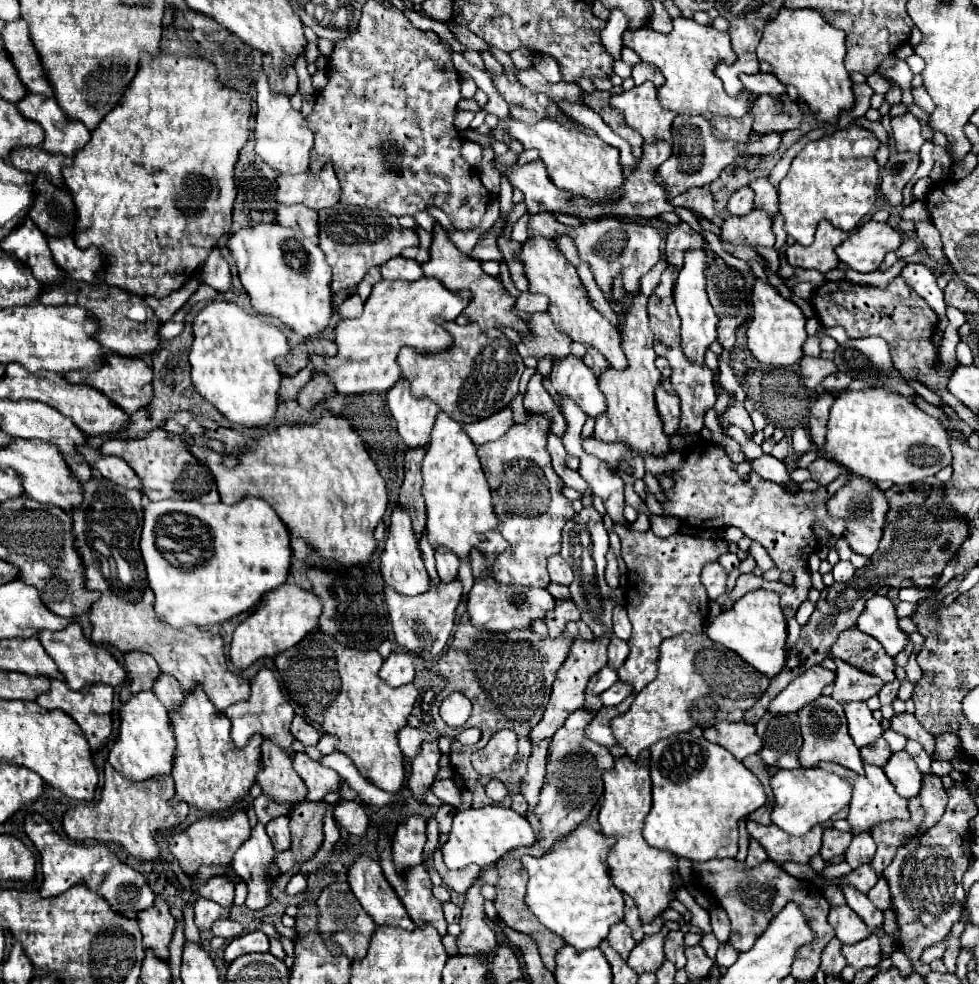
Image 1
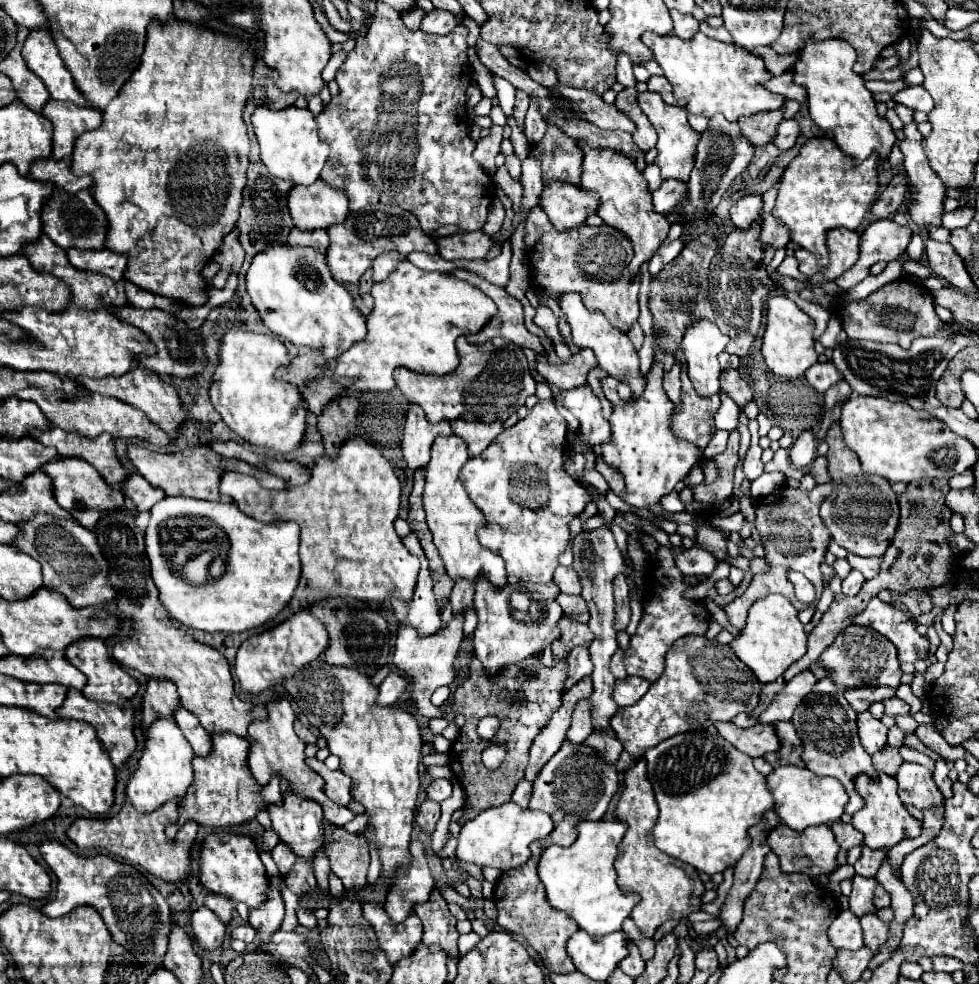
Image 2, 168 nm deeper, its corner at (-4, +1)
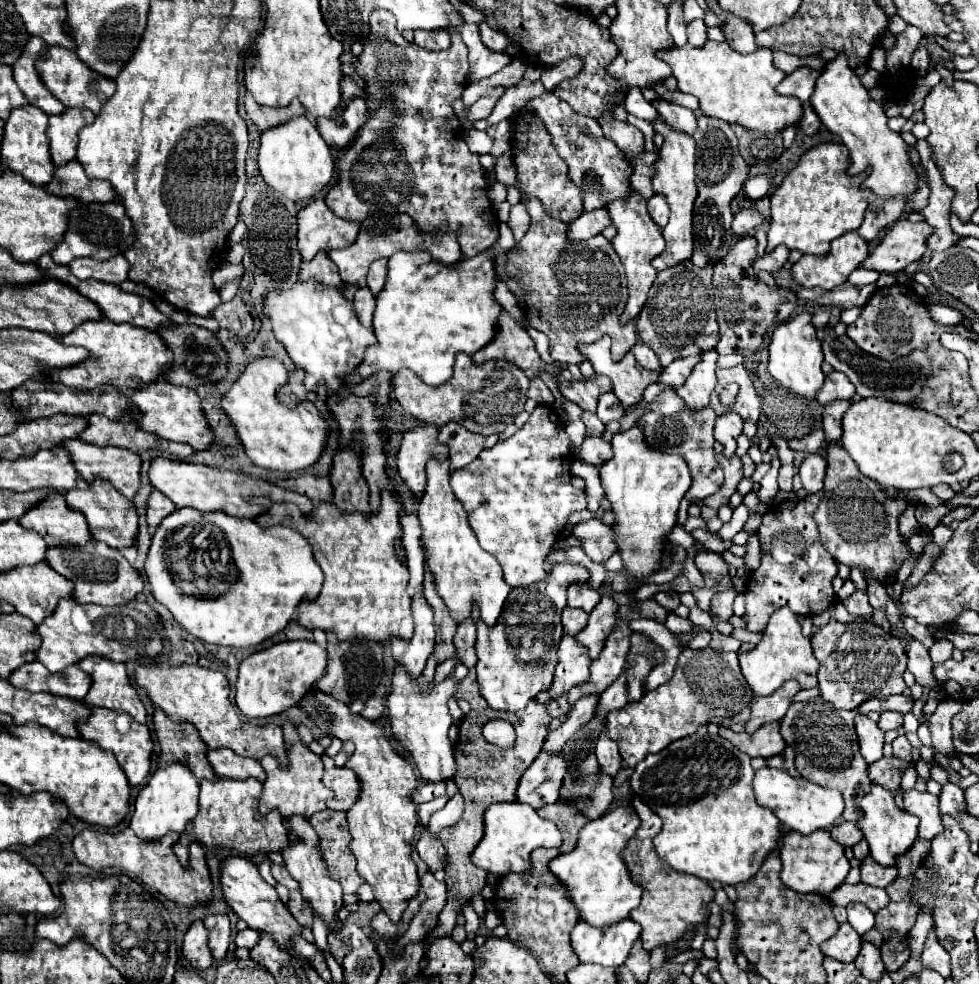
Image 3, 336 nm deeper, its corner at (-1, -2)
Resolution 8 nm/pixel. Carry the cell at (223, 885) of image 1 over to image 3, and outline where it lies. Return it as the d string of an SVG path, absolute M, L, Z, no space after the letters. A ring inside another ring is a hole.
M211 914L203 918L203 924L209 930L209 948L213 962L219 962L225 958L229 948L229 936L231 936L229 918L225 914Z

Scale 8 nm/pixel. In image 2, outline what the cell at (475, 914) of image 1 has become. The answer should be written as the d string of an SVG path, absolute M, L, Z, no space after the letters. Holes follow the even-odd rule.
M470 931L468 935L460 935L460 939L458 939L458 951L460 951L460 955L466 955L468 949L472 949L478 941L480 941L480 935L474 933L474 931Z

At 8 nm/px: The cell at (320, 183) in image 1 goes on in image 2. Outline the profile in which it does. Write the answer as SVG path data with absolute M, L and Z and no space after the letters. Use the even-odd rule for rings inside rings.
M322 179L304 187L294 185L288 193L292 221L300 229L328 229L348 215L348 199L342 191L328 187Z

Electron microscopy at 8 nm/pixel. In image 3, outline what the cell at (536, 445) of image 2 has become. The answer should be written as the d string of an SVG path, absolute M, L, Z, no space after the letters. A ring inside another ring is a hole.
M537 406L527 424L517 430L509 440L497 442L491 450L483 450L469 466L451 474L451 488L463 504L469 526L473 528L481 548L497 558L505 572L505 582L511 588L529 586L545 576L543 562L557 544L567 516L587 508L587 496L571 484L573 452L565 434L565 424L551 406Z

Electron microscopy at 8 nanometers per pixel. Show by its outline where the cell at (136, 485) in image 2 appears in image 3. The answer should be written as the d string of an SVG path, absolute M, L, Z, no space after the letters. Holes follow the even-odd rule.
M159 490L151 492L149 498L149 508L147 508L147 522L151 526L151 530L157 530L157 524L161 524L161 520L169 514L173 514L173 510L177 510L177 506L173 502L169 502L169 498L165 498L165 494L161 494Z

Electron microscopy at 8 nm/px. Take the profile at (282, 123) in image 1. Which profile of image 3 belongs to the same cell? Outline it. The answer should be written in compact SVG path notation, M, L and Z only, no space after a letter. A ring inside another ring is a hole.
M295 118L287 124L269 128L261 134L259 148L259 170L263 180L279 194L285 194L289 200L313 198L333 180L335 162L329 146L317 132L317 128L305 118Z

